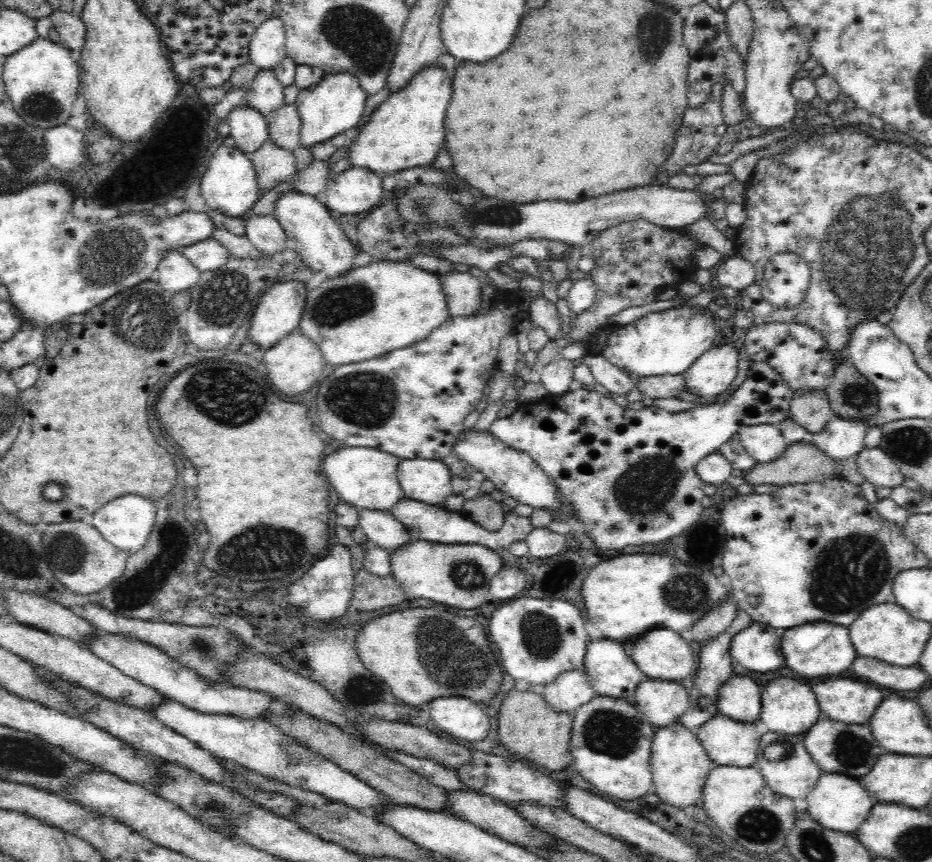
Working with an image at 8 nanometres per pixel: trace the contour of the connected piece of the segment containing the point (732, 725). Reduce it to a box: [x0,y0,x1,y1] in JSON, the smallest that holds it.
[692,713,762,765]

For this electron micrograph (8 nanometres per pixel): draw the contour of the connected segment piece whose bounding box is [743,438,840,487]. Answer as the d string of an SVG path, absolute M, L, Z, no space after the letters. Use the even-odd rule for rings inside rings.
M808 438L799 443L788 445L787 449L774 461L768 464L757 463L748 469L743 476L748 485L752 487L762 484L774 484L778 487L794 486L794 484L807 484L812 482L826 482L840 475L840 462L830 458L820 450L813 439Z

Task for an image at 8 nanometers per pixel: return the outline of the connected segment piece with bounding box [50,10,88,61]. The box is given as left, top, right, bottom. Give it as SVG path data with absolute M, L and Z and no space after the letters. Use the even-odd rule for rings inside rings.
M56 10L50 16L50 23L60 33L62 42L66 44L68 50L72 51L73 57L80 61L81 52L84 49L88 34L84 21L72 15L72 12L68 13Z

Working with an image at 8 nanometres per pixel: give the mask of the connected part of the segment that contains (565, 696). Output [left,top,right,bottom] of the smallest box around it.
[542,670,596,713]

